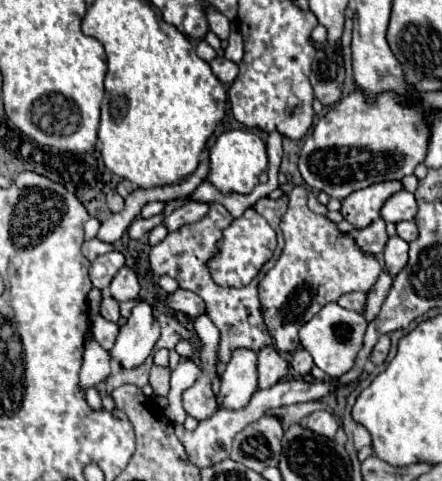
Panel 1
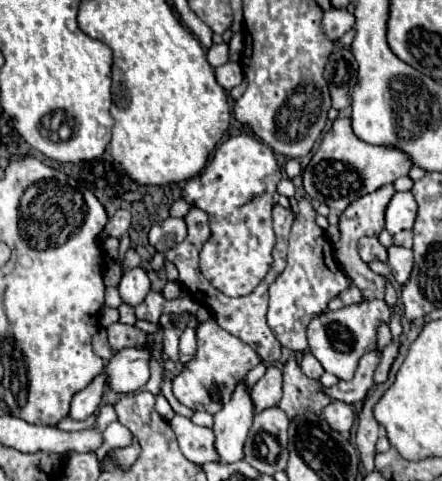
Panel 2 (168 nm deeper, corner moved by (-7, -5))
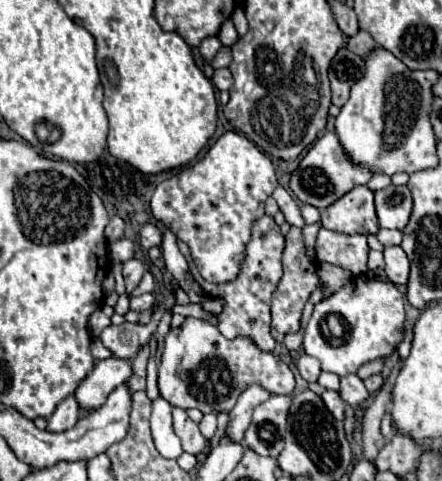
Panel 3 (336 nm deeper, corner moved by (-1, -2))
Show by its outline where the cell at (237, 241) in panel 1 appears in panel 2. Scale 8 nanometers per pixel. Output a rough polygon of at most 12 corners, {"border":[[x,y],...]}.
{"border":[[251,135],[221,143],[181,199],[209,215],[205,279],[249,295],[273,263],[281,169]]}

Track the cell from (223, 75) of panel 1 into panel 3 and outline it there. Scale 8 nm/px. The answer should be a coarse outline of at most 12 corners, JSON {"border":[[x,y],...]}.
{"border":[[217,68],[211,80],[219,90],[233,86],[227,68]]}

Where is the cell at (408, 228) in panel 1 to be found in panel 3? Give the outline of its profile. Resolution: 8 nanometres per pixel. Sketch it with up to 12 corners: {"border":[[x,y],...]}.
{"border":[[381,228],[377,238],[383,246],[401,244],[399,230]]}

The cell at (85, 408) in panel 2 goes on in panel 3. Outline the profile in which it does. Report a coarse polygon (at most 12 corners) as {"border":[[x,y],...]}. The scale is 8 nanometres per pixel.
{"border":[[67,396],[49,418],[47,430],[63,432],[79,420],[79,404]]}

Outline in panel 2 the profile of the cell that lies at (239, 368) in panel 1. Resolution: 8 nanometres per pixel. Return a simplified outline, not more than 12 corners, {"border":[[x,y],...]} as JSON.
{"border":[[241,381],[231,401],[215,413],[217,463],[237,463],[253,419]]}

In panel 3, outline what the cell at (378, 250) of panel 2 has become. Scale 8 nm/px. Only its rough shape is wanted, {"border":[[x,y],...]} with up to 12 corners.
{"border":[[321,228],[317,258],[363,276],[367,236]]}

